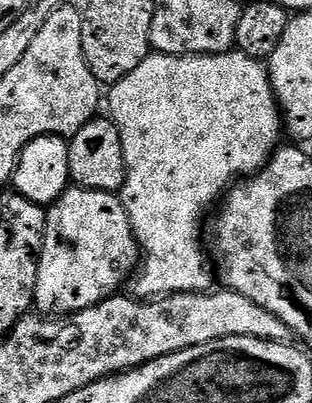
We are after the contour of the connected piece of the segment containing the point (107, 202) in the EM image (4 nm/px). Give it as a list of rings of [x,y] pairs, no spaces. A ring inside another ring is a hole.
[[[67,189],[57,202],[48,207],[45,239],[37,263],[39,272],[33,285],[33,301],[42,315],[72,316],[114,297],[120,291],[117,289],[124,282],[126,285],[127,279],[139,266],[139,247],[120,197],[107,190]]]

